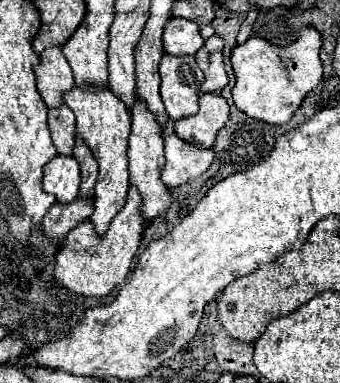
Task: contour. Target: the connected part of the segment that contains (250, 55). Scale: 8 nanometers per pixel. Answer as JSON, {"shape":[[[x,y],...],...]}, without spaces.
{"shape":[[[301,26],[287,46],[273,44],[263,30],[253,30],[249,40],[235,46],[231,66],[235,72],[233,102],[247,116],[269,124],[285,124],[299,108],[303,98],[321,82],[323,66],[319,58],[321,34],[313,26]]]}

